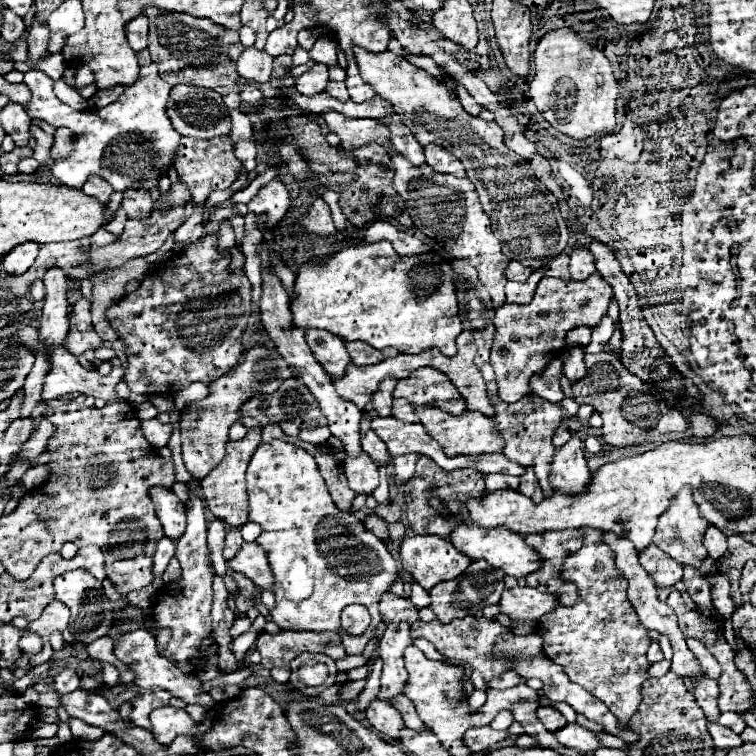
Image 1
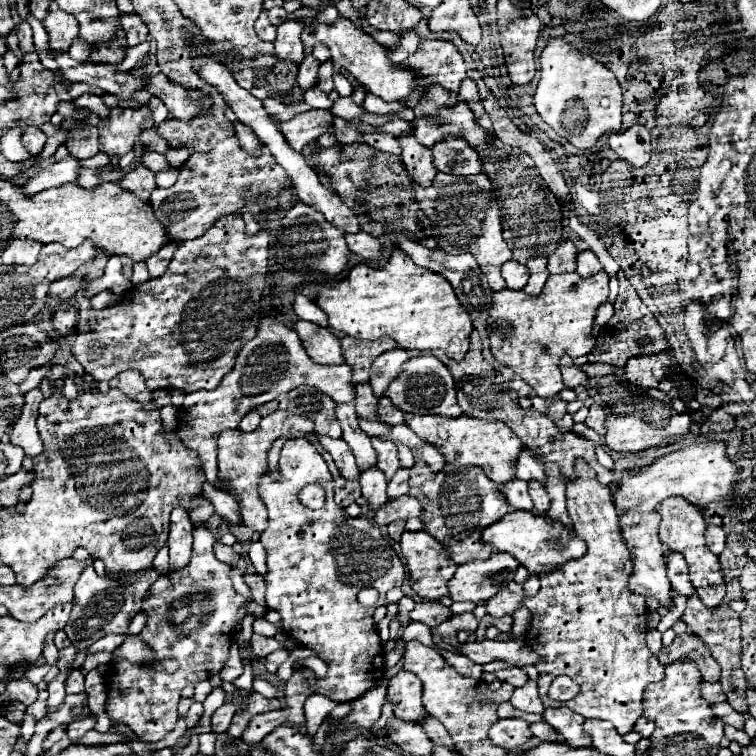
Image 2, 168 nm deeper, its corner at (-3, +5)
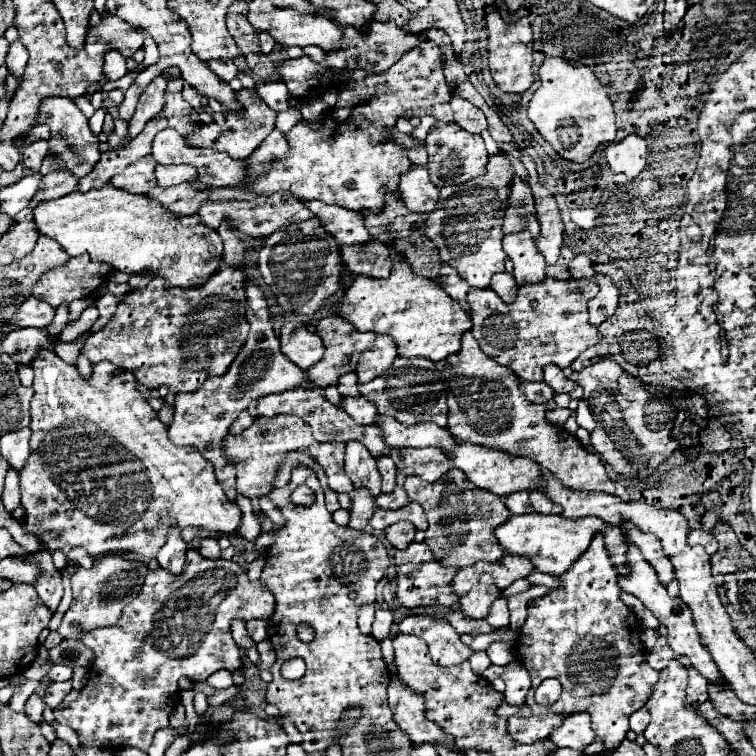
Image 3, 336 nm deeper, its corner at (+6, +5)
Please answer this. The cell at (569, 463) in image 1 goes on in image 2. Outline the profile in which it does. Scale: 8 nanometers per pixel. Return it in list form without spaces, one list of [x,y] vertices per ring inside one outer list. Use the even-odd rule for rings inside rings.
[[[576,461],[576,477],[568,481],[568,489],[566,489],[566,497],[568,497],[568,515],[570,519],[574,521],[574,533],[576,537],[580,537],[582,541],[586,541],[586,555],[580,557],[580,559],[572,559],[568,563],[564,563],[562,567],[550,571],[550,573],[540,573],[540,591],[534,595],[534,597],[528,597],[524,601],[524,605],[532,611],[532,623],[530,623],[530,629],[524,637],[526,645],[532,647],[544,661],[538,663],[538,671],[540,671],[540,681],[538,681],[538,691],[540,691],[540,697],[542,697],[542,703],[544,707],[558,707],[558,705],[566,705],[570,709],[574,709],[576,713],[580,713],[582,717],[588,717],[588,719],[606,719],[610,721],[618,733],[630,733],[634,729],[634,723],[636,719],[642,715],[642,693],[644,693],[644,687],[652,681],[660,681],[664,677],[664,665],[658,661],[658,657],[654,657],[648,647],[646,647],[646,603],[644,603],[644,597],[640,597],[638,593],[632,593],[628,589],[628,577],[632,575],[632,559],[630,559],[630,553],[626,549],[620,549],[618,547],[618,541],[624,541],[620,537],[620,523],[618,523],[618,515],[616,515],[616,509],[612,505],[612,499],[610,499],[610,487],[608,485],[600,485],[596,481],[596,473],[590,465],[584,465],[584,461]],[[556,675],[568,675],[572,677],[578,685],[580,685],[580,697],[572,699],[572,701],[566,701],[566,703],[558,703],[558,701],[548,701],[548,687],[552,683],[552,679]]]

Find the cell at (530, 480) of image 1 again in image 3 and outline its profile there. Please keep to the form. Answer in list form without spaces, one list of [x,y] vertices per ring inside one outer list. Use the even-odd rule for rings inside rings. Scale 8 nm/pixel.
[[[533,491],[531,493],[531,505],[541,515],[561,515],[563,513],[559,509],[559,505],[555,505],[545,493],[539,493],[539,491]]]

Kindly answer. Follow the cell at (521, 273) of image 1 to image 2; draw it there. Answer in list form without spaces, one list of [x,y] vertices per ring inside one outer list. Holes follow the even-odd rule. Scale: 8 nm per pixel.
[[[512,259],[512,261],[508,261],[508,263],[502,265],[502,277],[506,279],[506,287],[508,287],[508,289],[518,291],[518,289],[522,289],[522,287],[526,285],[526,281],[528,281],[528,267]]]

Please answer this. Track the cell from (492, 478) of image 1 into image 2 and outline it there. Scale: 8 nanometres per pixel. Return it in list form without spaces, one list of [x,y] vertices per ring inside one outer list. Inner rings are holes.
[[[512,479],[508,481],[508,485],[502,485],[500,491],[504,493],[504,497],[508,499],[508,503],[514,509],[522,509],[522,511],[532,511],[532,499],[528,495],[528,485],[520,479]]]

